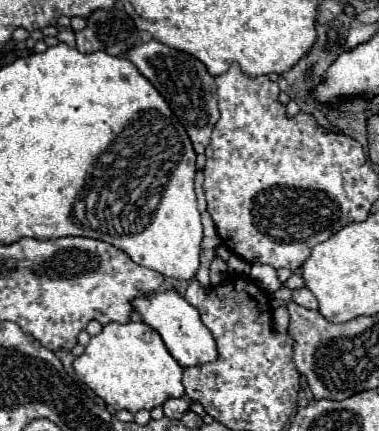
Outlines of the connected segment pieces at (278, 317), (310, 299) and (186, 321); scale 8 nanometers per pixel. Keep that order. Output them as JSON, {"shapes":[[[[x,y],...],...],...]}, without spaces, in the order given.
{"shapes":[[[[278,307],[278,309],[274,309],[272,317],[274,317],[274,329],[276,329],[278,333],[280,333],[280,331],[286,331],[288,321],[290,321],[290,315],[288,315],[286,307]]],[[[294,289],[294,295],[292,295],[292,301],[306,307],[306,309],[316,309],[318,303],[316,303],[316,297],[308,291],[308,289]]],[[[170,289],[164,293],[152,293],[148,297],[138,297],[134,299],[132,305],[142,315],[142,321],[160,333],[170,355],[178,361],[180,367],[198,367],[198,365],[206,365],[218,359],[216,341],[212,333],[208,331],[208,327],[202,323],[198,309],[192,307],[182,295],[178,295],[178,291]]]]}

